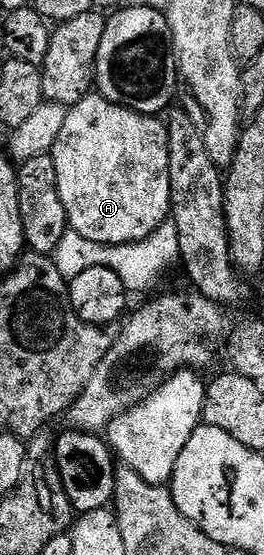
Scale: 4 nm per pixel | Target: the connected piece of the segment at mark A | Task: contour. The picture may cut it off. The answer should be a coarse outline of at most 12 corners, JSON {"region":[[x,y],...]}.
{"region":[[89,92],[50,156],[71,232],[133,245],[169,220],[159,116]]}

